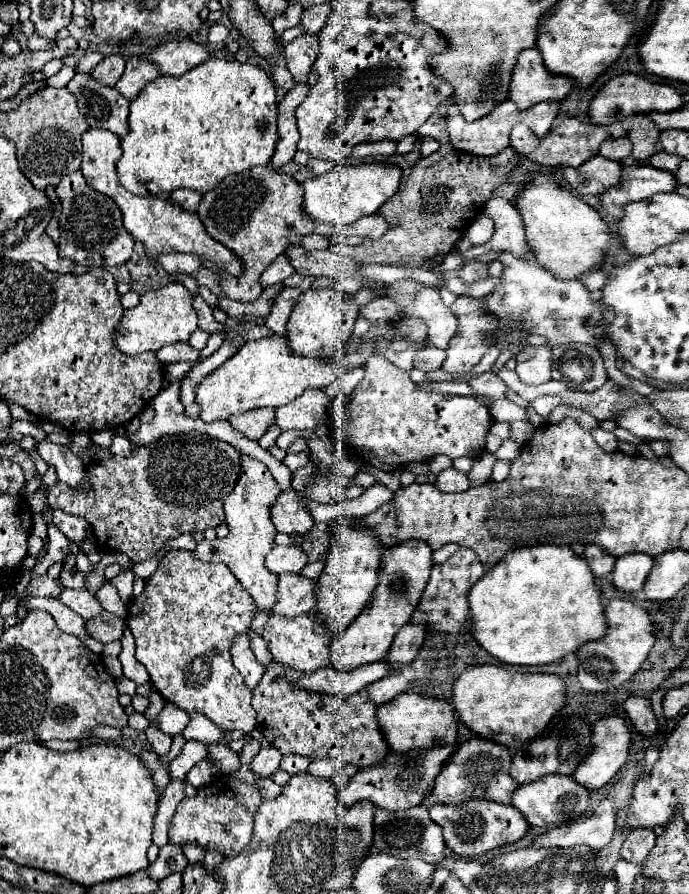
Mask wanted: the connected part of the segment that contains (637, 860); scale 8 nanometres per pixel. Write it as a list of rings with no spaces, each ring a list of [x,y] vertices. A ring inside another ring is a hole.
[[[636,828],[624,840],[622,850],[620,850],[620,858],[634,862],[634,864],[642,864],[646,860],[646,856],[650,854],[650,850],[654,848],[654,844],[656,844],[654,830]]]

